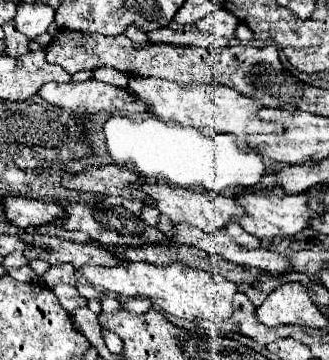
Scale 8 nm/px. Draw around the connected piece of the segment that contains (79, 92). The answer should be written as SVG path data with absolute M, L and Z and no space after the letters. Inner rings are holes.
M94 78L86 80L86 82L68 82L68 84L46 84L42 86L42 90L38 92L46 102L56 104L64 110L70 110L74 114L98 114L98 112L108 112L108 114L122 114L122 116L130 116L130 114L144 114L148 112L146 102L138 100L134 94L130 94L126 88L116 88L110 84L102 84Z

